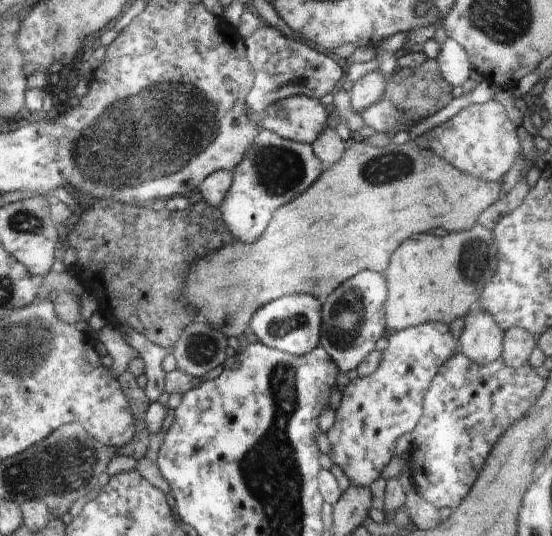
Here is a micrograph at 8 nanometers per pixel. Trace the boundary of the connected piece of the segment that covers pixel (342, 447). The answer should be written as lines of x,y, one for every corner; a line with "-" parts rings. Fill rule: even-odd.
428,322
418,327
394,331
388,337
386,349
382,350
382,359
378,369
368,377
358,376
350,380
348,385
342,389
340,406
335,410
334,425
327,432
327,437
332,446
329,456
333,463
344,471
351,485
370,487
380,476
382,469
390,463
395,454
396,440
404,434
410,434
420,421
424,407
424,395
430,387
430,382
441,365
458,352
457,346
457,338
452,335
450,326
446,323

